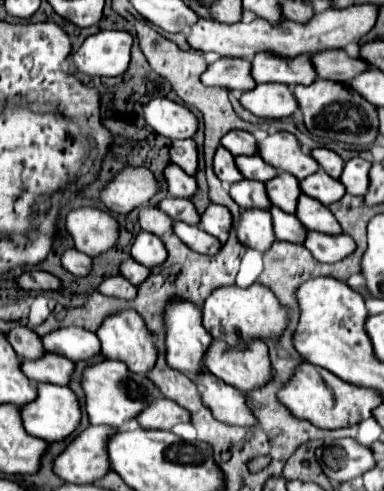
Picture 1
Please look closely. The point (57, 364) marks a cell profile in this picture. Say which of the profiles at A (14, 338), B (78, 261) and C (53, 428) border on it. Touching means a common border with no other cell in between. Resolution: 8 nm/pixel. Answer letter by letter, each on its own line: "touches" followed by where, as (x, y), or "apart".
A: touches (33, 357)
B: apart
C: touches (49, 382)

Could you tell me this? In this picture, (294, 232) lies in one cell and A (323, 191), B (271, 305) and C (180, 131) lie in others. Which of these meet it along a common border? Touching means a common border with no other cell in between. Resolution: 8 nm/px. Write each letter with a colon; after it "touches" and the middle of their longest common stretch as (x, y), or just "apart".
A: apart
B: apart
C: apart

